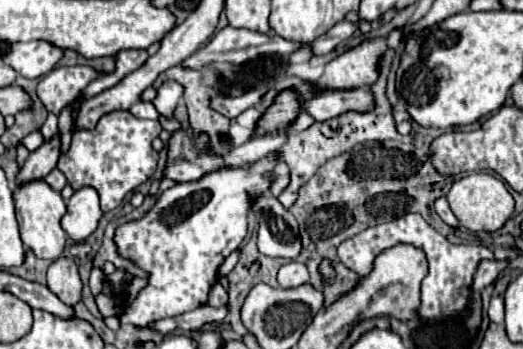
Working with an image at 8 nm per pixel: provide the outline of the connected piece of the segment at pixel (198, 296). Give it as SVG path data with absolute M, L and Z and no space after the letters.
M270 153L264 159L252 163L248 169L226 167L208 173L192 183L176 183L174 187L158 195L154 207L144 217L136 221L128 221L116 229L114 243L120 257L132 261L136 267L148 273L148 285L138 293L132 305L124 309L124 313L120 315L122 323L148 325L156 319L176 317L206 305L208 293L212 285L218 281L220 265L234 249L240 247L240 243L246 237L246 227L248 227L246 215L250 209L250 195L262 195L270 187L270 179L264 179L264 173L272 171L274 165L276 165L276 153Z

